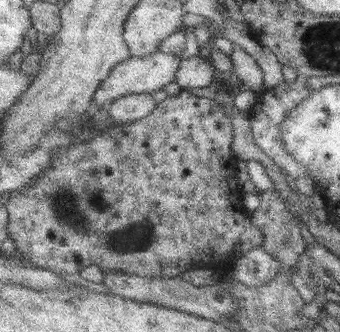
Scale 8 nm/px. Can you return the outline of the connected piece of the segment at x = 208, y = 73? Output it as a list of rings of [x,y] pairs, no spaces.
[[[200,55],[191,57],[181,64],[177,82],[182,89],[193,87],[209,87],[217,75],[217,68],[210,56]]]

